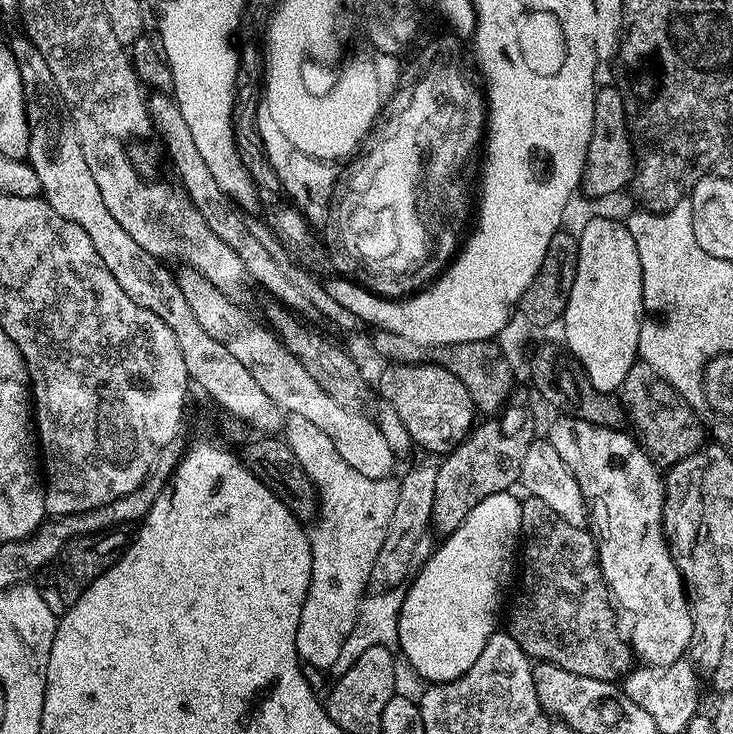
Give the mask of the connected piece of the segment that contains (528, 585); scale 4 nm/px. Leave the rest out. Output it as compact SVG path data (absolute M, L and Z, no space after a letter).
M528 498L523 501L524 509L522 510L522 560L524 556L524 593L520 596L520 605L512 612L512 625L510 631L512 637L518 642L518 646L522 646L522 650L529 658L536 662L545 664L553 664L562 670L570 670L574 674L582 674L586 678L598 678L599 680L619 681L620 675L631 666L634 661L634 653L630 647L629 641L616 629L617 609L614 607L613 601L610 599L610 593L604 583L603 576L600 575L600 557L598 555L598 545L595 535L587 527L579 528L579 523L572 523L564 517L560 517L554 510L550 510L550 506L541 500Z

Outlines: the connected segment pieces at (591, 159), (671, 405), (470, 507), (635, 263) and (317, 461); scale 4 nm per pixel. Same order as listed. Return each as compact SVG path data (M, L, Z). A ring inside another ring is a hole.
M601 87L596 93L596 128L588 147L588 162L582 181L583 191L592 196L612 196L633 183L638 169L634 151L634 132L630 127L630 104L625 93L616 88Z
M659 378L646 385L638 383L626 402L628 416L633 420L635 433L648 453L659 465L671 466L693 456L705 445L704 428L694 421L693 407L672 384Z
M508 406L495 418L477 423L470 435L461 444L455 445L436 469L436 493L432 524L449 534L471 514L478 502L490 494L515 489L524 475L524 463L528 451L537 443L536 420L528 408Z
M608 216L594 217L581 232L578 232L578 239L580 261L576 271L576 281L568 299L568 308L562 317L564 336L568 339L566 348L584 367L588 379L601 394L616 394L612 392L618 391L627 382L632 367L638 364L642 333L646 327L644 270L640 261L640 246L627 223L619 224Z
M289 415L286 420L284 436L288 441L289 446L294 450L294 458L298 458L298 462L302 462L302 470L306 470L306 474L312 480L312 484L316 487L317 495L320 498L318 519L314 524L316 529L311 529L310 532L310 539L312 542L312 581L308 587L308 597L304 603L302 618L300 619L300 625L298 626L298 642L296 643L296 649L298 650L301 661L303 661L309 669L311 669L310 667L332 668L339 662L339 660L342 660L342 657L344 656L344 644L349 636L352 635L352 631L356 629L356 620L360 616L360 606L363 604L364 597L369 591L368 579L371 578L372 572L375 573L377 571L376 559L382 550L384 539L388 537L389 531L393 525L392 519L394 518L394 514L400 506L400 489L395 479L371 480L370 478L366 478L366 474L360 474L358 470L354 470L354 466L350 466L350 462L346 462L342 458L340 450L334 446L332 439L326 434L322 434L322 430L318 430L318 426L310 426L310 422L306 422L306 418Z

